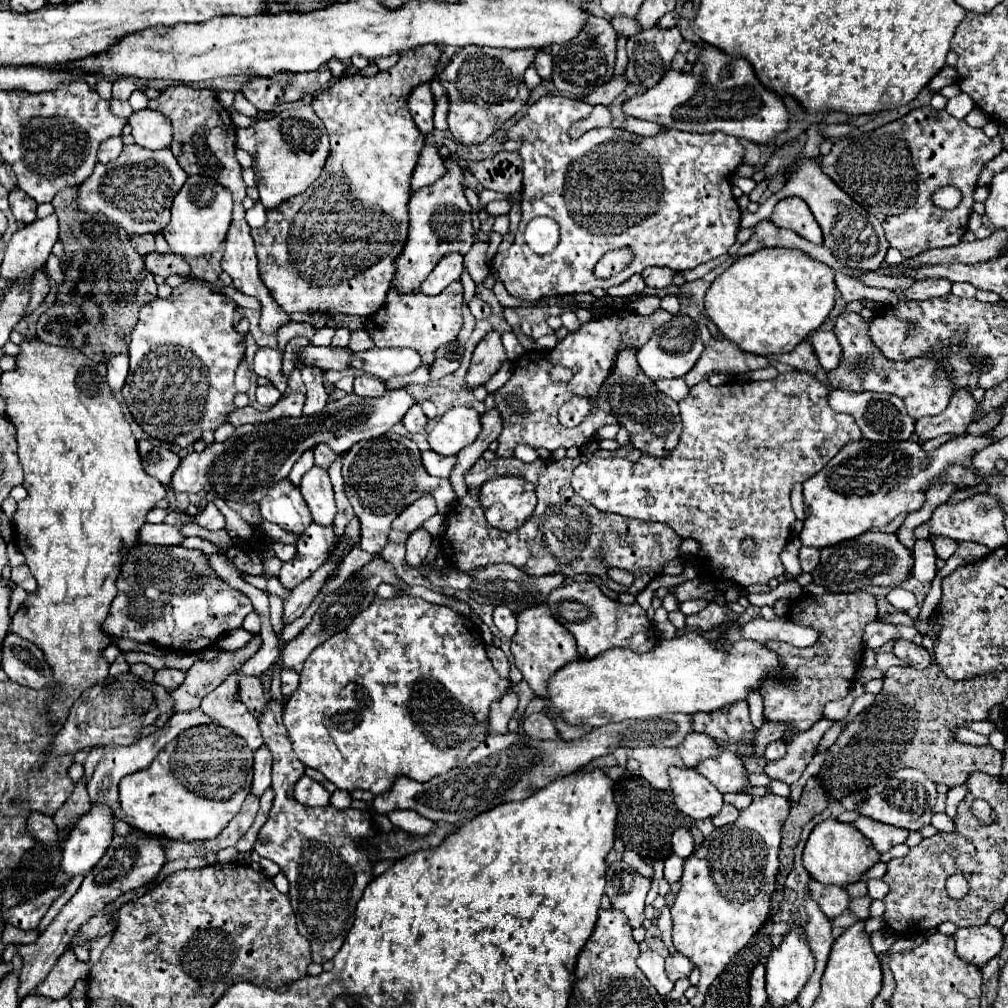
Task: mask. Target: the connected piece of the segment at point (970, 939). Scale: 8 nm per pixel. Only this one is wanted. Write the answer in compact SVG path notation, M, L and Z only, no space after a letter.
M988 924L958 928L954 940L956 940L956 954L978 968L982 968L1002 950L1002 932Z

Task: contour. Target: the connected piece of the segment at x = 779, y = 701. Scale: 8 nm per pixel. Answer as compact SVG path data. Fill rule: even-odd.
M850 592L850 594L802 594L790 604L790 618L796 624L810 626L820 632L818 642L805 648L794 647L788 643L769 641L766 646L778 654L782 678L766 678L762 682L764 696L764 720L772 724L784 724L788 730L784 732L784 742L792 736L810 730L820 718L824 718L824 706L828 702L846 698L850 684L860 668L860 658L864 652L862 636L864 626L874 622L878 616L876 598L870 592Z

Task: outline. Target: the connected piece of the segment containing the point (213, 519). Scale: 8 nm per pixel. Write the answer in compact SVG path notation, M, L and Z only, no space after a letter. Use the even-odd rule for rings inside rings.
M212 502L204 508L204 512L196 514L196 516L180 514L180 522L182 524L198 524L198 526L202 526L206 530L222 530L224 528L224 516Z

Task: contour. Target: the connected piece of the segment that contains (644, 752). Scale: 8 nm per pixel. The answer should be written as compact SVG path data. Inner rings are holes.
M646 746L646 748L634 748L632 758L640 762L640 776L650 782L656 790L668 790L668 766L680 766L682 758L676 748L656 748L656 746Z

